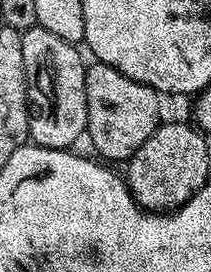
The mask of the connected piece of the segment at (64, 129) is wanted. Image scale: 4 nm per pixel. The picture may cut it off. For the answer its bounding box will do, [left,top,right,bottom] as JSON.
[22,26,88,149]

